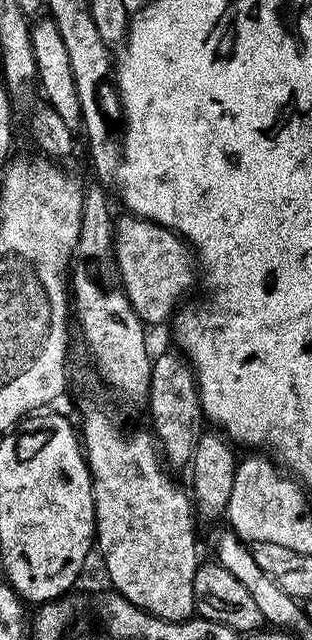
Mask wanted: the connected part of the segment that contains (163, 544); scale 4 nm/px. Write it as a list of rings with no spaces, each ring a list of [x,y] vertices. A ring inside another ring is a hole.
[[[98,377],[87,378],[83,382],[83,399],[79,402],[79,410],[83,413],[83,430],[81,426],[81,445],[85,451],[87,467],[91,469],[91,487],[93,488],[93,500],[95,501],[95,536],[97,539],[97,554],[103,557],[103,566],[107,569],[107,578],[112,582],[114,593],[120,594],[125,600],[129,600],[137,608],[141,608],[147,614],[157,616],[161,620],[170,622],[184,622],[186,618],[196,613],[194,604],[194,574],[201,563],[199,550],[195,547],[195,520],[196,511],[193,509],[192,499],[188,491],[178,486],[165,469],[165,463],[161,457],[161,451],[155,441],[155,435],[150,429],[135,430],[132,434],[123,431],[121,423],[115,419],[111,406],[107,403],[108,393],[104,390]]]

